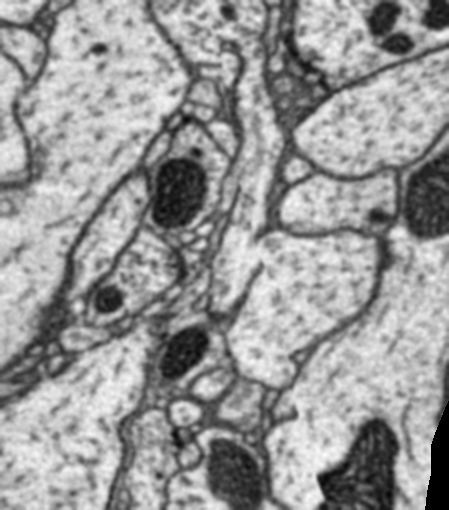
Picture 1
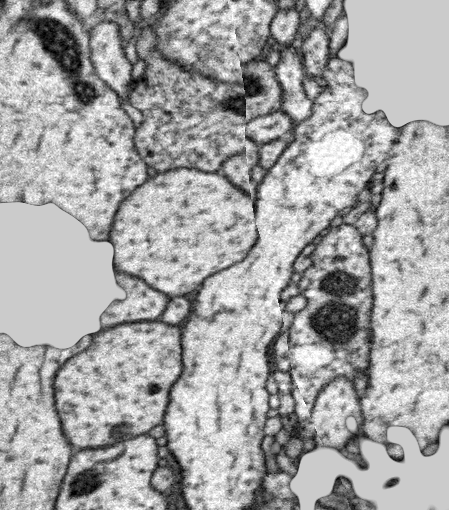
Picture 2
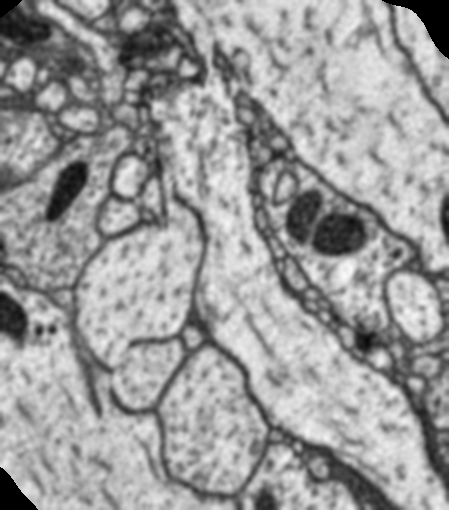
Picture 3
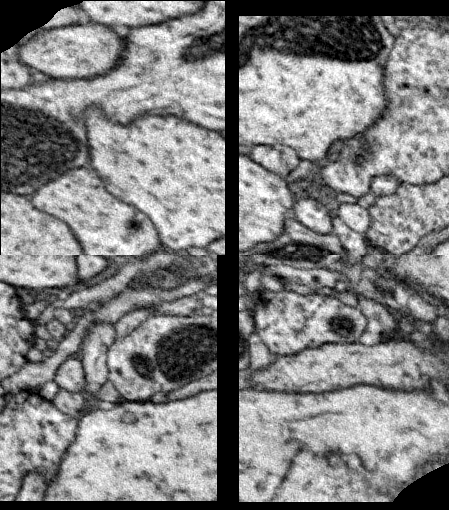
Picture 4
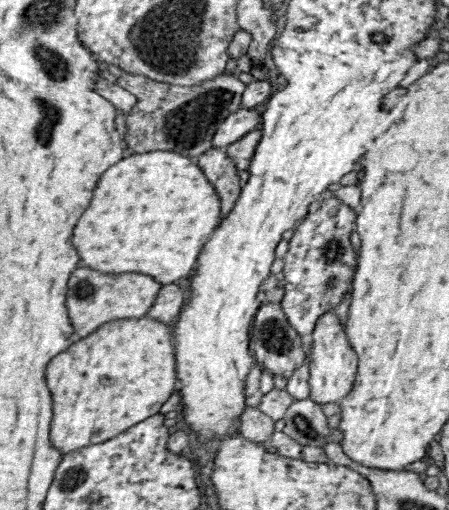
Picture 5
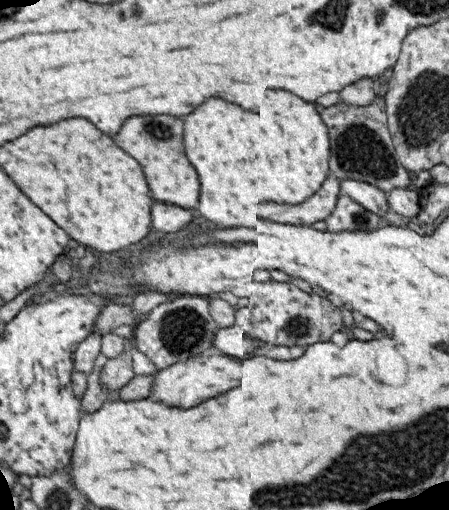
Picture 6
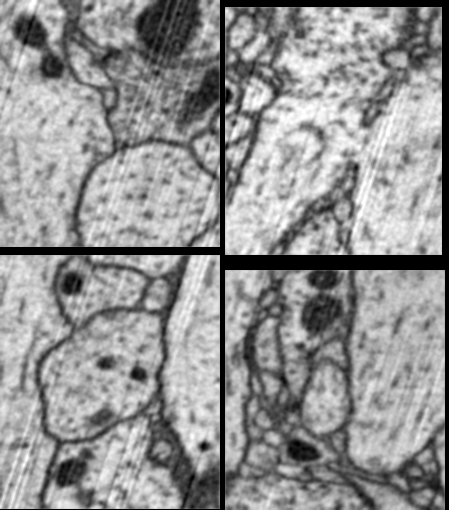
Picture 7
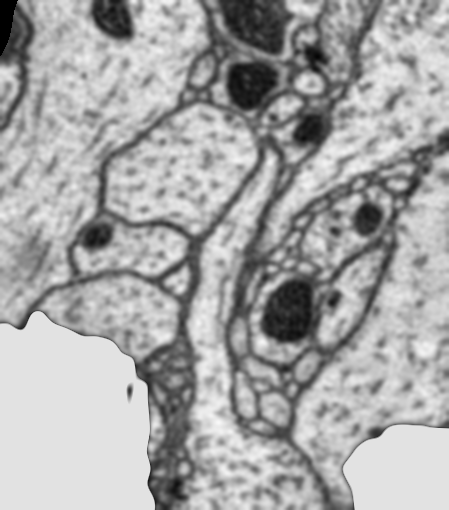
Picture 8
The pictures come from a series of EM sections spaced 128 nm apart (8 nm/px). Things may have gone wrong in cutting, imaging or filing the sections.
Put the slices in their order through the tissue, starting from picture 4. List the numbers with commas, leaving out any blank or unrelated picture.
4, 1, 8, 6, 5, 7, 2, 3

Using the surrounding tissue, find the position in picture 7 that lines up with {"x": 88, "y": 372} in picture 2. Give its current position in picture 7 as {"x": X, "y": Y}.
{"x": 70, "y": 357}

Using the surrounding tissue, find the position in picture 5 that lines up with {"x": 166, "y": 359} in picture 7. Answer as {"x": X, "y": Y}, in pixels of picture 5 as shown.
{"x": 171, "y": 361}

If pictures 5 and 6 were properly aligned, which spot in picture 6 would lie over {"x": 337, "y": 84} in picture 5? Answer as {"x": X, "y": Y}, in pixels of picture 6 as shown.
{"x": 442, "y": 284}

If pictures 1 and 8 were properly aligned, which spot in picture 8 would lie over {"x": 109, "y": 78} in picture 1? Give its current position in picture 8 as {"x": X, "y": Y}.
{"x": 356, "y": 423}

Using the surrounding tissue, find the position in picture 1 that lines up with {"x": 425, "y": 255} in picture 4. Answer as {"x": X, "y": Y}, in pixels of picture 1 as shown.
{"x": 97, "y": 418}

